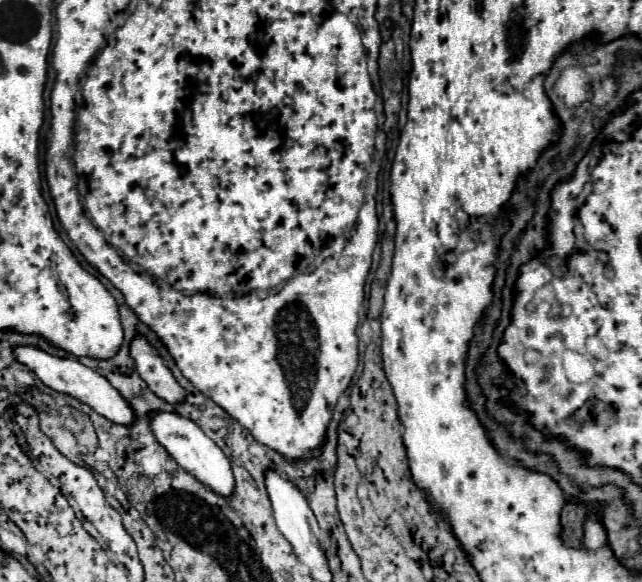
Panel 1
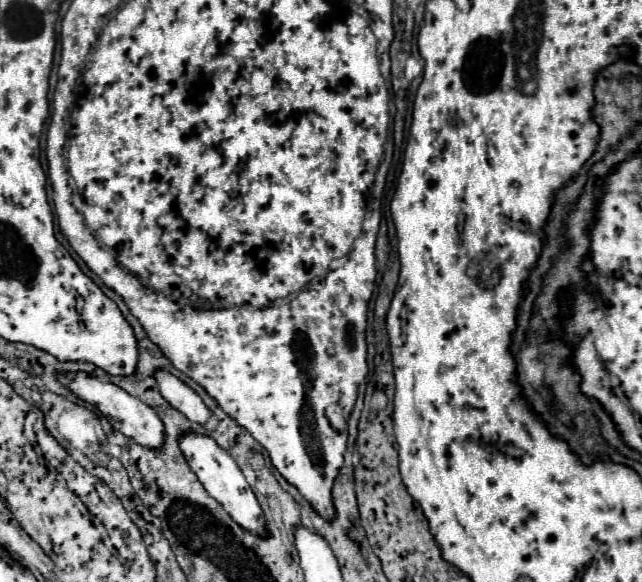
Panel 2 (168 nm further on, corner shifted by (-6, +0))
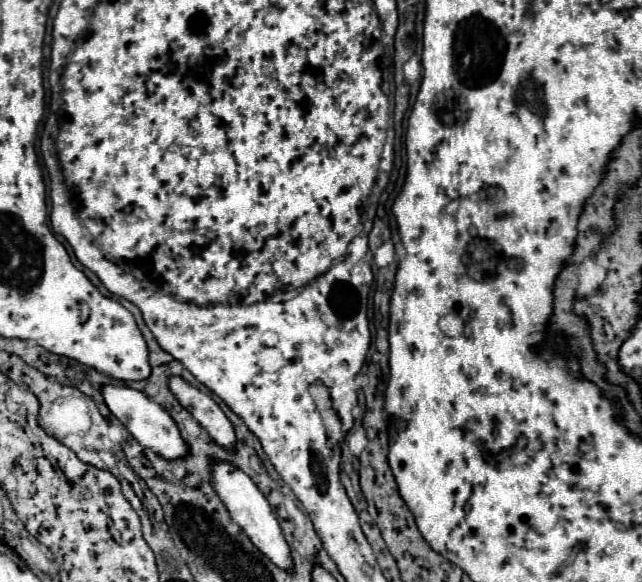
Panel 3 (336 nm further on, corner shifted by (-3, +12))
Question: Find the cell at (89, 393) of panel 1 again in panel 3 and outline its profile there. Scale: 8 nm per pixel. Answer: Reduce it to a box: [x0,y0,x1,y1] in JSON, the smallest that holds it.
[101,384,187,460]

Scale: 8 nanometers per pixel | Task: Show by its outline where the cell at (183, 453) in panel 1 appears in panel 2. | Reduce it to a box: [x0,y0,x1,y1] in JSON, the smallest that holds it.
[180,434,268,538]

